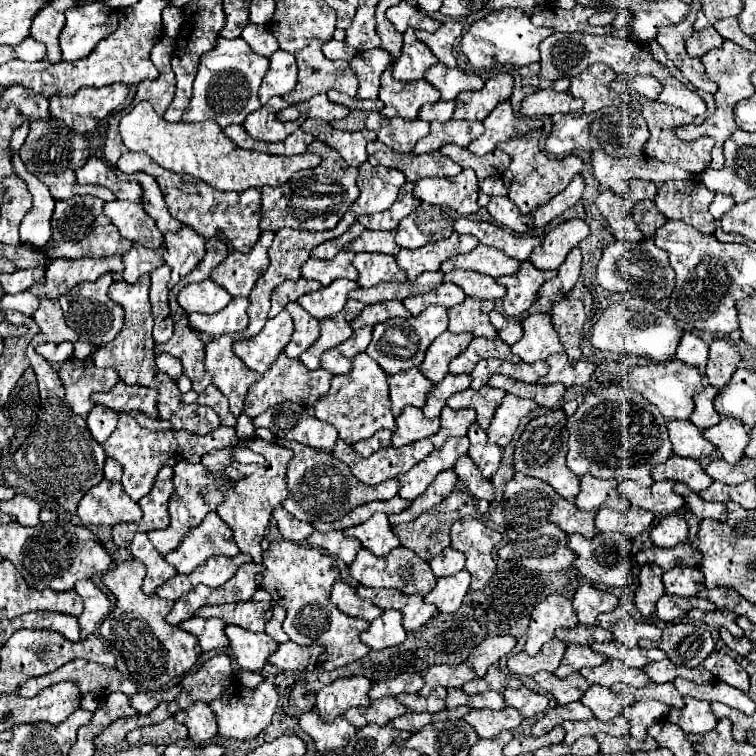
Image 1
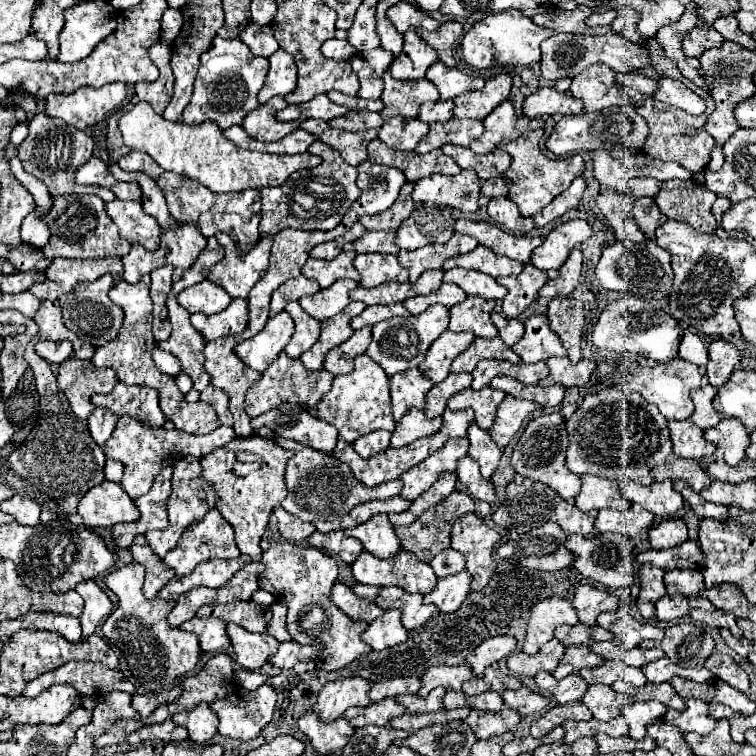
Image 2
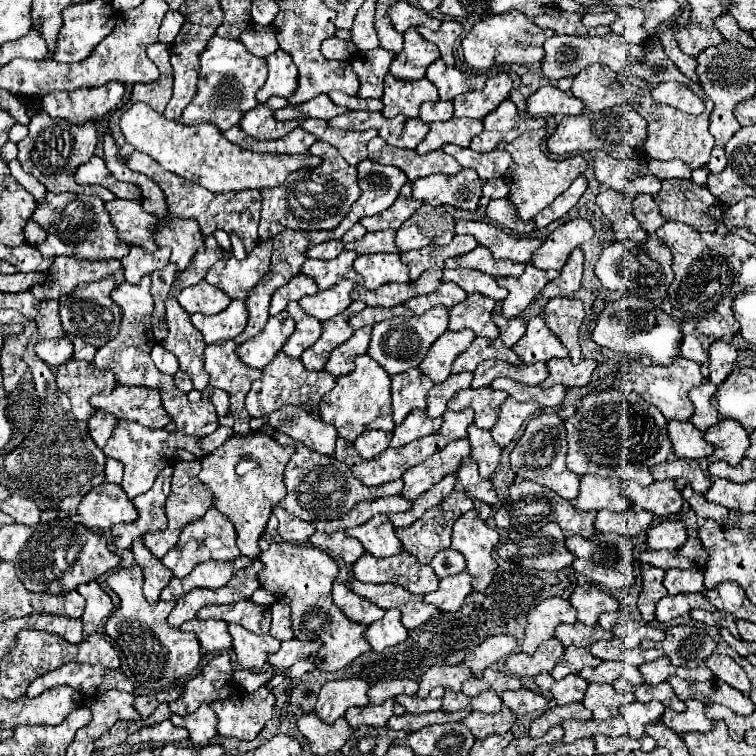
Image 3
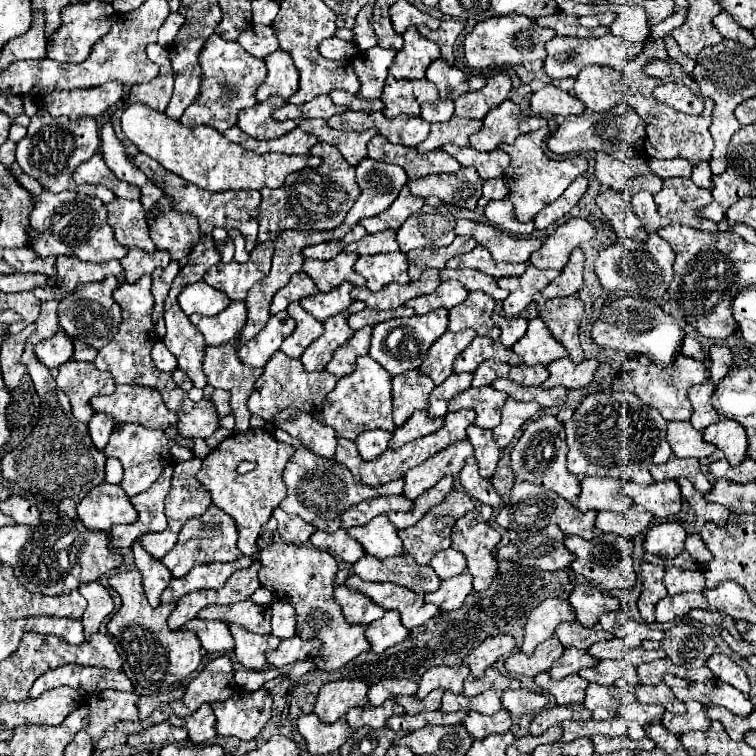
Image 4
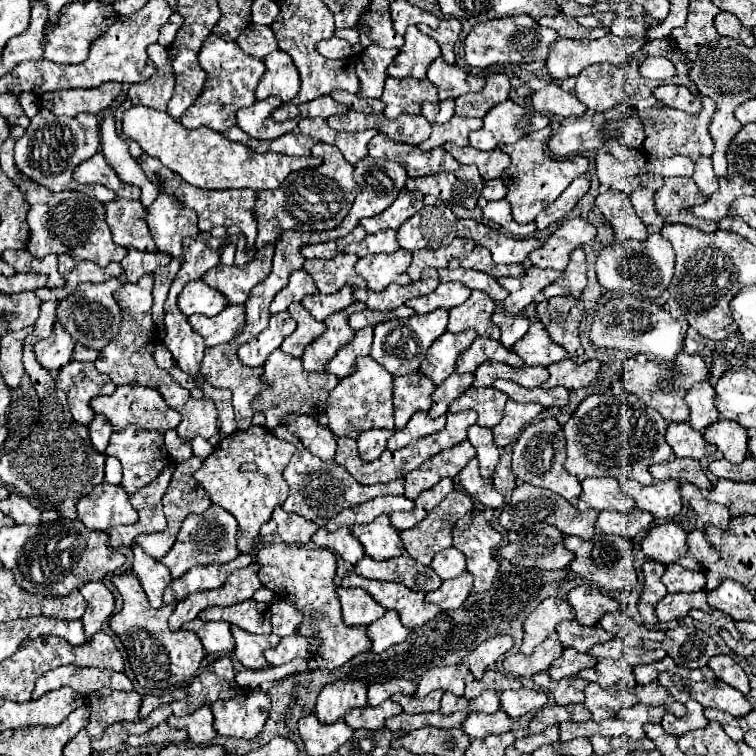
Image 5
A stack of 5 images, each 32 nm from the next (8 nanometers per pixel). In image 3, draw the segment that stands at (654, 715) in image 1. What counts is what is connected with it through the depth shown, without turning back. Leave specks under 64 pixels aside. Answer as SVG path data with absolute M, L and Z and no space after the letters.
M632 702L628 706L622 708L622 716L630 728L630 736L640 740L644 736L644 728L650 722L660 722L662 714L664 714L664 706L658 702L648 702L648 704L640 704L640 702Z

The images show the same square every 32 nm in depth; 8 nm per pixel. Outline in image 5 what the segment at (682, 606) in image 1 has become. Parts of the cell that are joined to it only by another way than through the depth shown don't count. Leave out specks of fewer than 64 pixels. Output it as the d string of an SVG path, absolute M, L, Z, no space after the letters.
M690 592L690 594L666 594L664 600L656 606L658 622L670 622L674 618L684 618L692 608L700 608L710 612L712 608L706 602L706 592Z

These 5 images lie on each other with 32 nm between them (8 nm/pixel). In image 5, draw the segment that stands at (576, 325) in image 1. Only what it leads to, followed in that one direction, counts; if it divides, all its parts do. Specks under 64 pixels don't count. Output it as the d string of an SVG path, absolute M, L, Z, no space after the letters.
M556 296L538 304L538 320L548 330L550 338L568 350L574 362L584 362L586 354L580 346L578 326L584 316L582 300L574 296Z

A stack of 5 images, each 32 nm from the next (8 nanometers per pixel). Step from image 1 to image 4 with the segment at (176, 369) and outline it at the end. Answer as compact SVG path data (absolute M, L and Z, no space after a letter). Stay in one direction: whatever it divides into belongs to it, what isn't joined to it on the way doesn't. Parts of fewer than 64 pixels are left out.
M160 340L152 348L152 360L154 360L156 368L160 368L162 372L168 372L168 374L172 374L178 368L176 358L172 356L172 352L168 352L168 348Z

